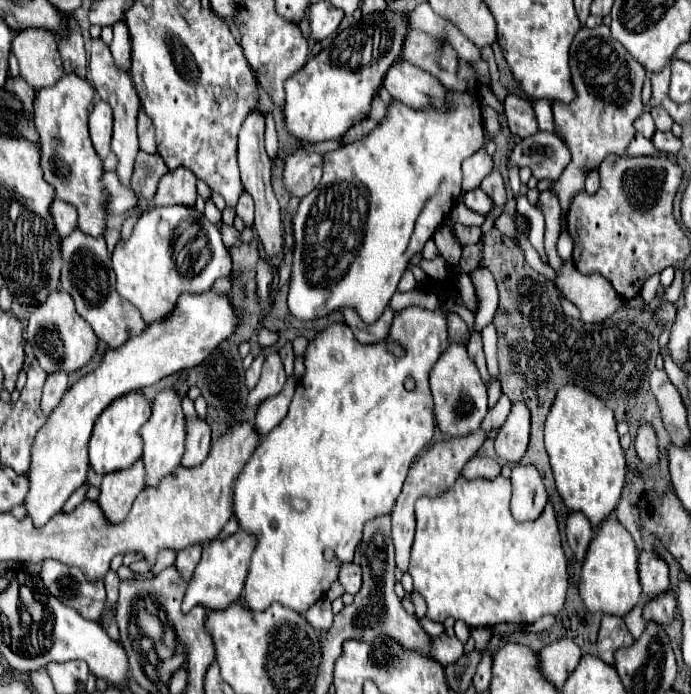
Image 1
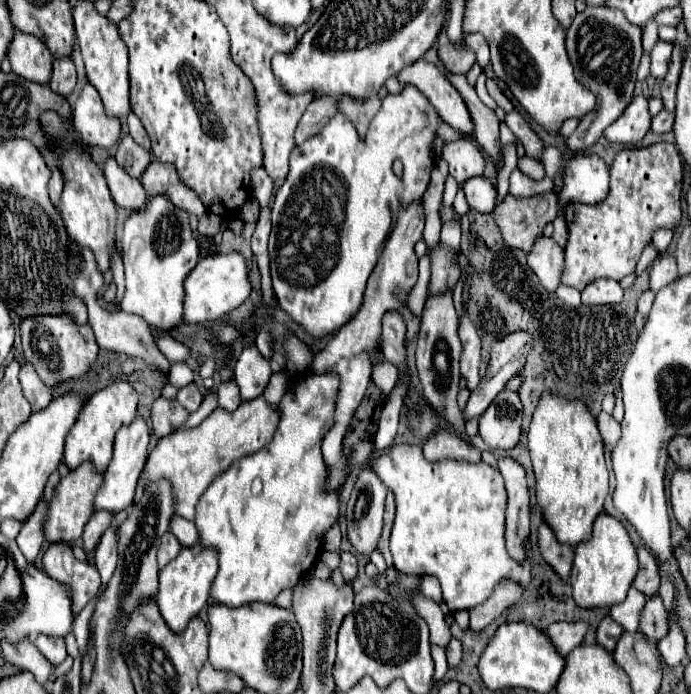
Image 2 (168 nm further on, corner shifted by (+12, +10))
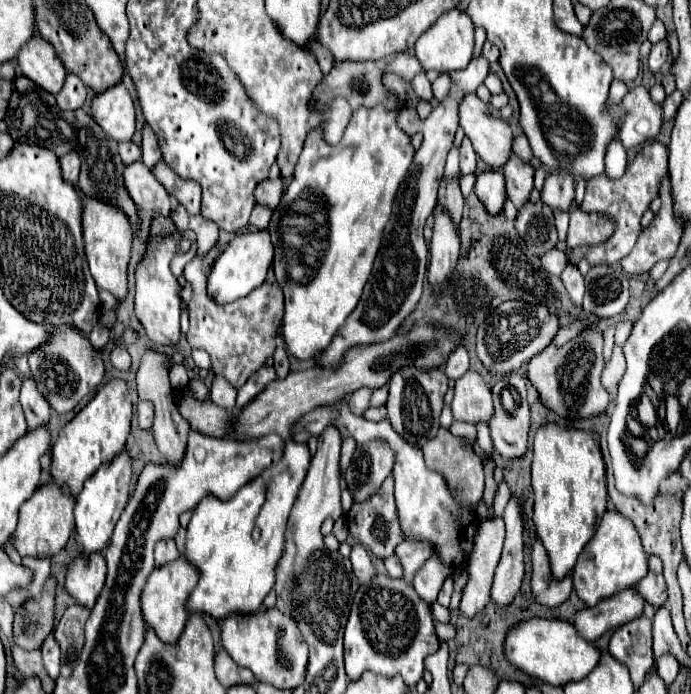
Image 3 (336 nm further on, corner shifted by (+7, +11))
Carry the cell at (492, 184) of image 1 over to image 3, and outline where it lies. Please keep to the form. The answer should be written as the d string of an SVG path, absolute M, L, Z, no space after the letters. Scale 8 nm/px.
M463 138L463 144L459 148L461 152L461 174L473 174L475 172L475 166L477 166L477 152L471 144L469 138Z

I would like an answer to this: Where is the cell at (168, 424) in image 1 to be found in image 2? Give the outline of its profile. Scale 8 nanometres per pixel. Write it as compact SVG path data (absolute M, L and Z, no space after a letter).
M136 417L132 421L132 425L126 425L116 433L112 459L106 465L104 473L102 473L102 485L100 485L100 489L98 489L96 497L94 497L94 511L104 509L108 513L120 513L120 511L124 511L126 507L132 505L138 477L140 477L140 473L142 473L142 469L146 465L148 441L150 441L150 431L148 431L148 425L146 425L146 421L142 417Z

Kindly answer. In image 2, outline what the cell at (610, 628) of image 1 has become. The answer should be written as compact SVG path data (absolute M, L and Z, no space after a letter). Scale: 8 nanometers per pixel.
M606 615L598 627L598 645L602 645L606 651L614 651L616 649L616 643L622 635L622 625L616 623L610 615Z

